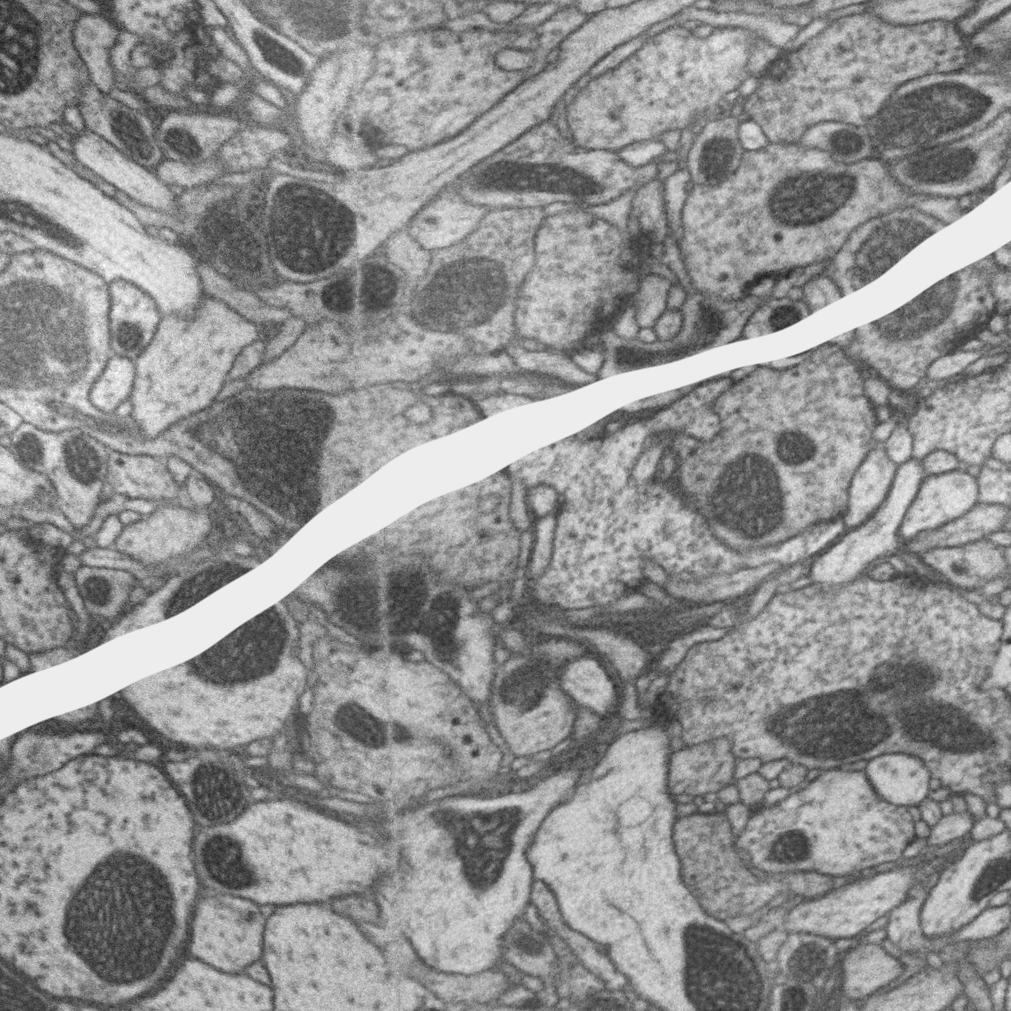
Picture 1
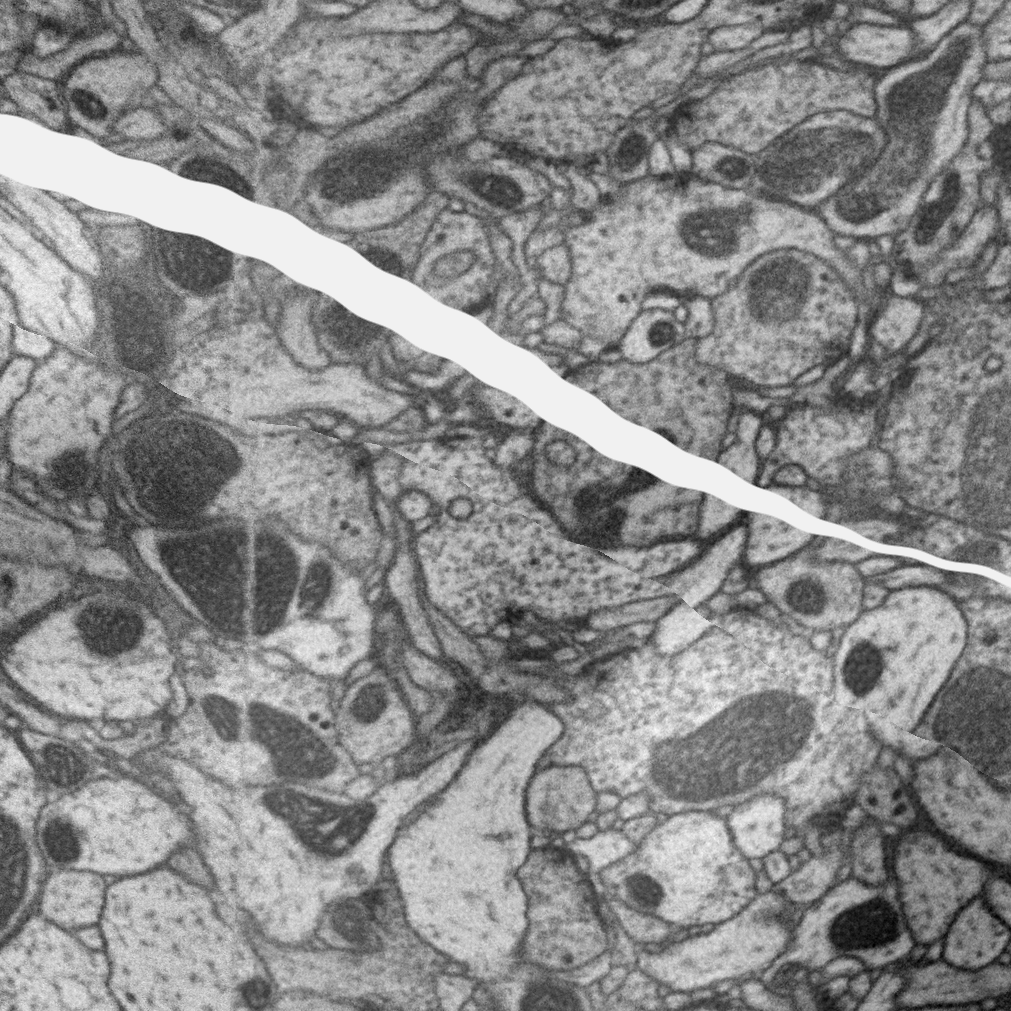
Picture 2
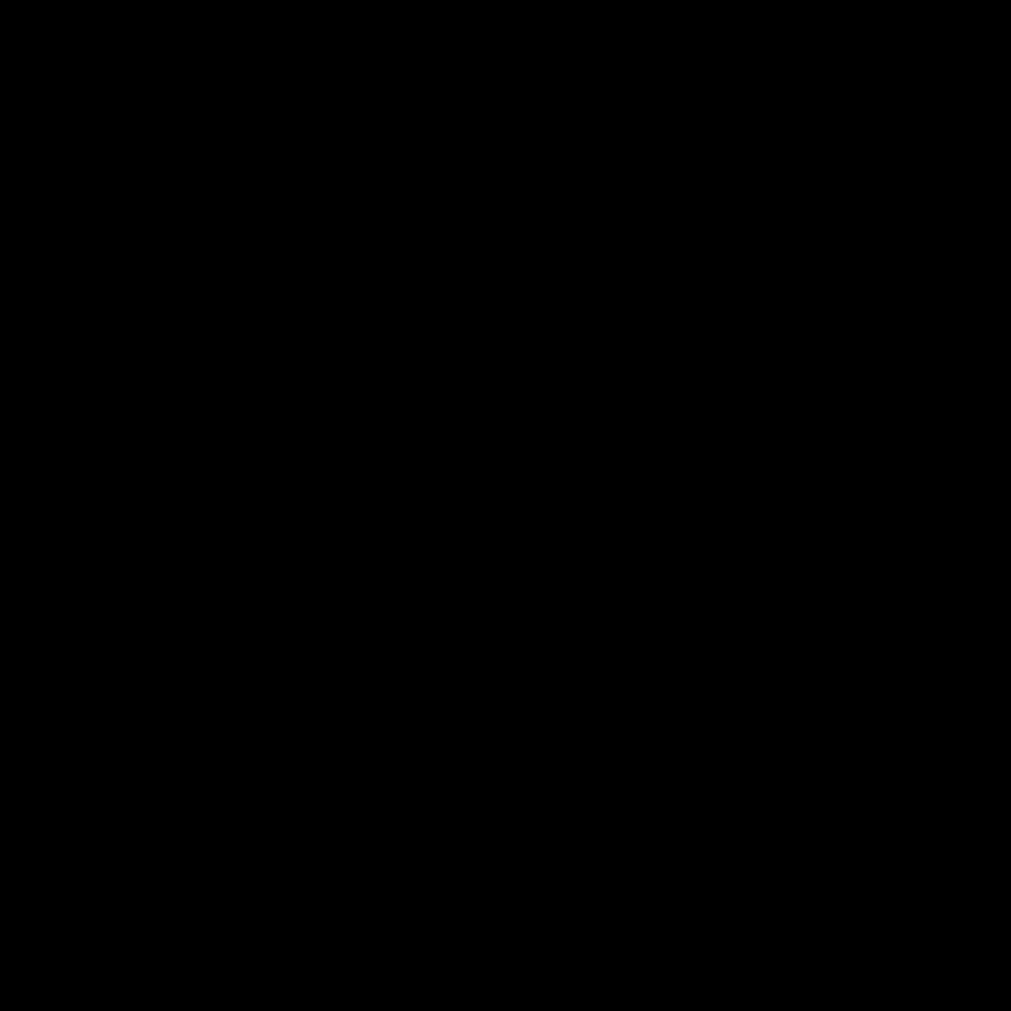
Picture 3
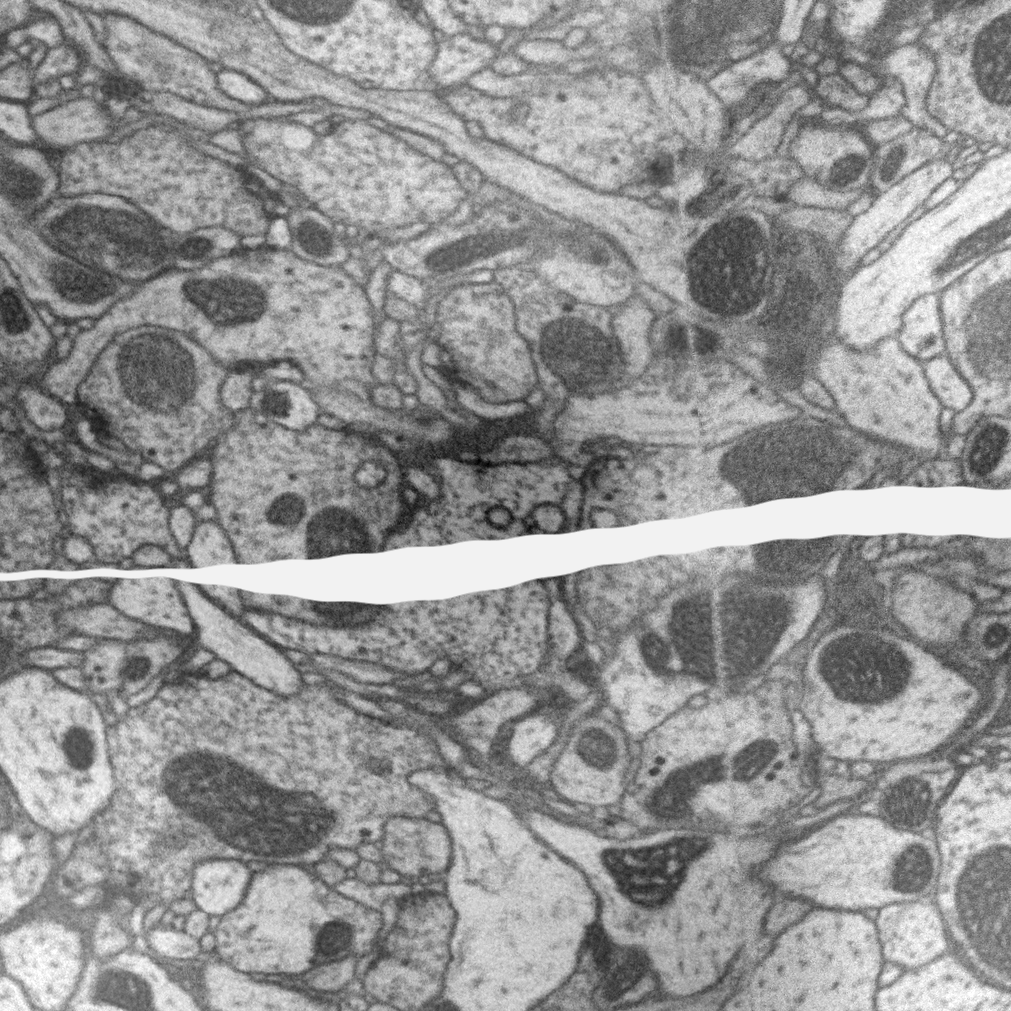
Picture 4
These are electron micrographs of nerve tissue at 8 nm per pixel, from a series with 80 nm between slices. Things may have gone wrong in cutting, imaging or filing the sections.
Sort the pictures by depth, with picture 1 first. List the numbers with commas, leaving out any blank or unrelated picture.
1, 4, 2

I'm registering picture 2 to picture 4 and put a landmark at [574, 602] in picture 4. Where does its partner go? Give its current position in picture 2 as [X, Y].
[392, 550]

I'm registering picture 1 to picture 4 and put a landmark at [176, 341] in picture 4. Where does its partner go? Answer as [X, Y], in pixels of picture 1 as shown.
[870, 235]

